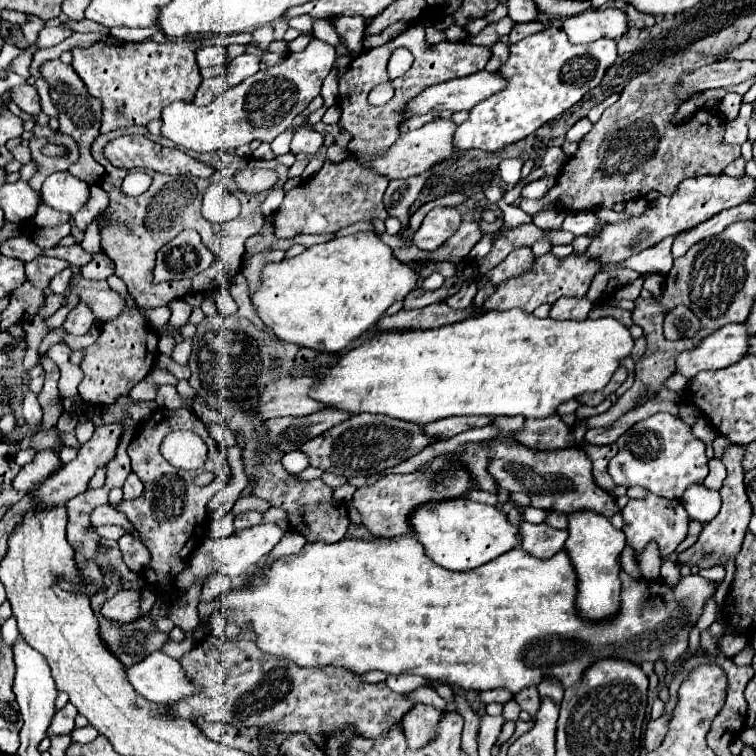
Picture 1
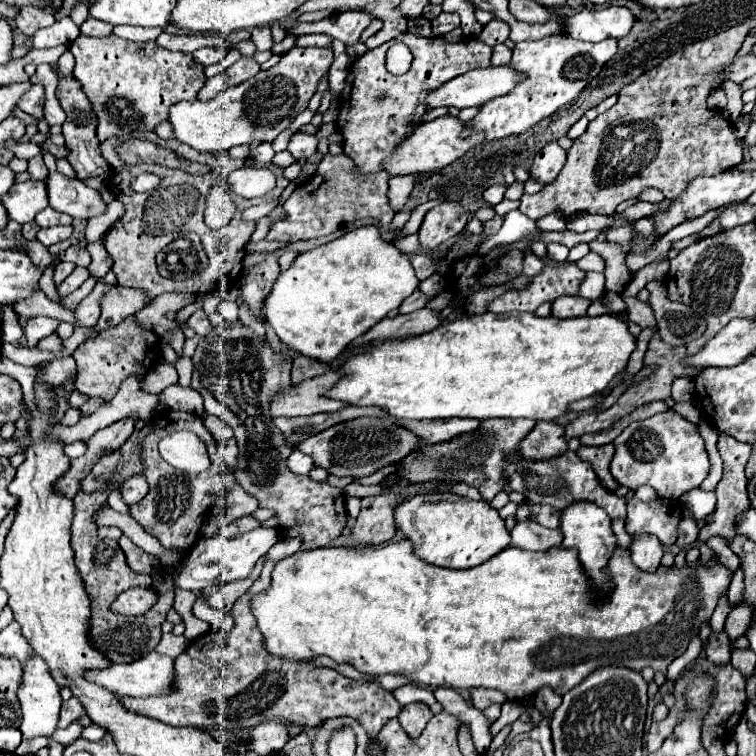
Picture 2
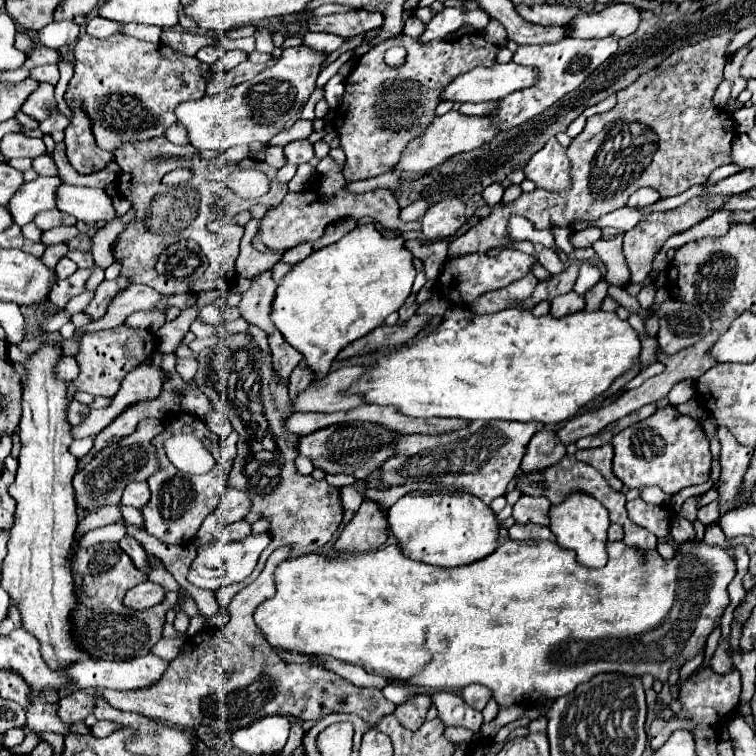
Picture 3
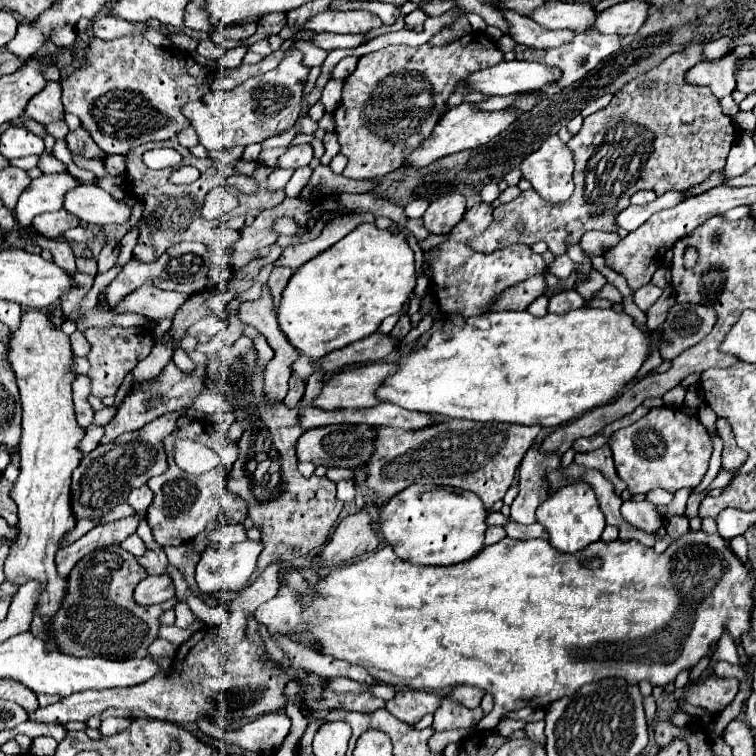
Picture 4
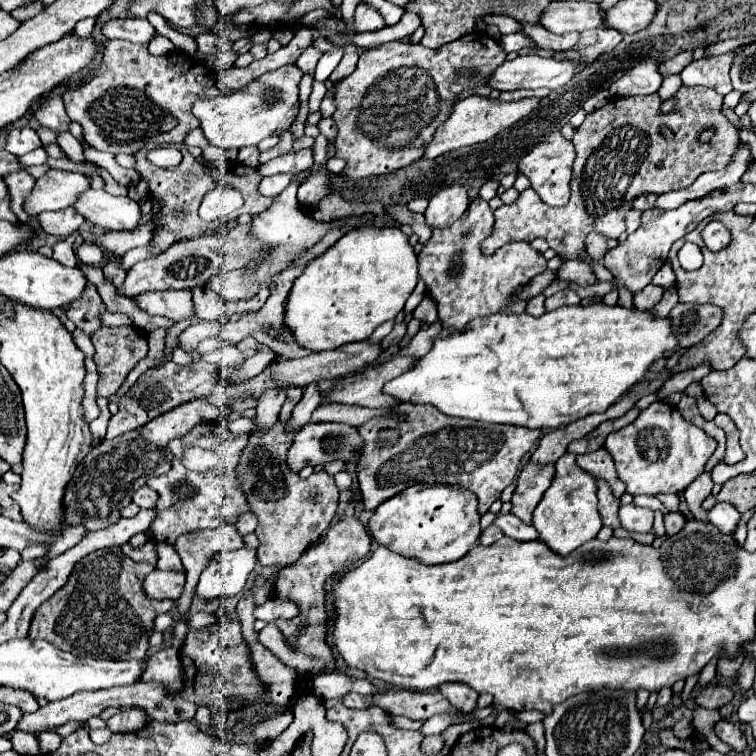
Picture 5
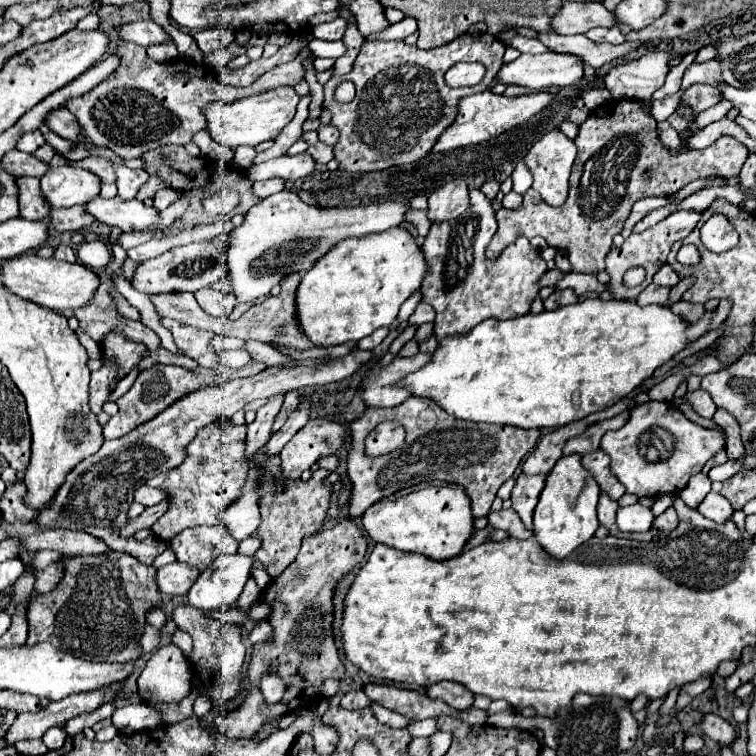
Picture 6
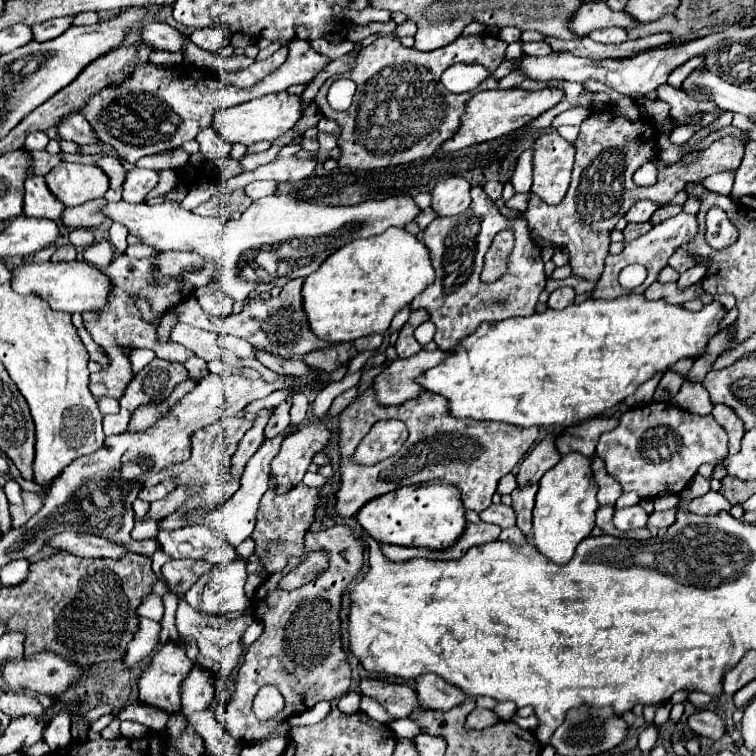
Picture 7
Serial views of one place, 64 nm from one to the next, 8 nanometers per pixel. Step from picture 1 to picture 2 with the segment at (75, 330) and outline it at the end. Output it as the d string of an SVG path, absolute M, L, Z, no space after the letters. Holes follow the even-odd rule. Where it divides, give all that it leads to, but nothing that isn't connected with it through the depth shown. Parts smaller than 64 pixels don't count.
M100 280L96 286L94 286L94 290L78 304L78 308L76 308L76 318L78 318L78 324L76 326L94 326L96 322L98 322L98 318L100 318L100 300L108 294L108 290L112 290L112 288L116 288L116 286L112 286L112 284L108 284L108 282L104 282L104 280Z

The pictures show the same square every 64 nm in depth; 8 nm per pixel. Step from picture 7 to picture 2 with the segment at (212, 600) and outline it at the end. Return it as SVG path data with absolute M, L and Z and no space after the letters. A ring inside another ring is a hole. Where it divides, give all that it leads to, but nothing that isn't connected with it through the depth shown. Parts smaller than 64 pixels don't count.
M256 528L256 530L252 530L244 536L236 536L236 538L222 538L222 536L200 538L190 552L186 568L180 572L180 576L174 580L174 584L178 588L192 590L192 592L196 592L196 590L214 592L224 582L248 578L256 560L260 556L264 556L278 540L280 540L280 536L278 536L276 528Z

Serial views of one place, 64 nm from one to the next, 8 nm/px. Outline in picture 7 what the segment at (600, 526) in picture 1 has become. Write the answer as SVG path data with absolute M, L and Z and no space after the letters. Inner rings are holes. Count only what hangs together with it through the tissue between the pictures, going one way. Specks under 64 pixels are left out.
M570 452L562 456L560 462L540 478L534 506L532 540L546 558L556 564L566 564L574 556L576 546L590 536L598 510L596 492L598 484L594 480L592 462L580 452Z

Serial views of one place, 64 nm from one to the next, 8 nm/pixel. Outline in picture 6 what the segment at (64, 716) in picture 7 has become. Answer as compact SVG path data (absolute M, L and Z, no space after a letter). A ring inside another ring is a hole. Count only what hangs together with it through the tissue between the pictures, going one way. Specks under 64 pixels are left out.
M52 726L42 736L42 742L48 746L48 750L56 750L56 748L64 746L66 738L68 738L68 734L66 734L66 730L62 726Z

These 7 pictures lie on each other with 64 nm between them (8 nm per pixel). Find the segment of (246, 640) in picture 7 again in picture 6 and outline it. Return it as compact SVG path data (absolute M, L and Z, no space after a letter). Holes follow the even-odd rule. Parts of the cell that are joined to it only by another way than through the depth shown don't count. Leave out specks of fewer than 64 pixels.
M266 620L258 622L258 624L248 632L248 640L250 640L252 644L264 642L264 640L268 640L270 636L272 636L272 628L270 628L270 624L268 624Z

